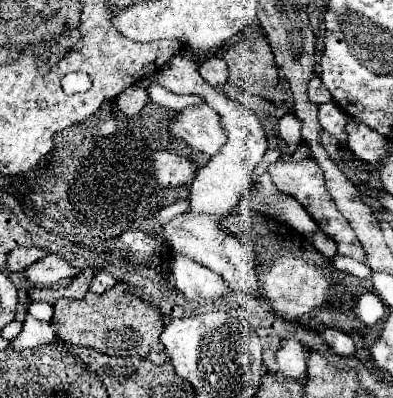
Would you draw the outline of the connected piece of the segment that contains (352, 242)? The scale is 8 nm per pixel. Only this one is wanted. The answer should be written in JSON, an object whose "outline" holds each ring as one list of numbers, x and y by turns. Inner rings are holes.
{"outline":[[302,159,302,161,290,161,290,163,284,163,284,161,276,161,276,163,270,163,268,165,268,173,272,175,272,181,274,185,280,189,280,191,286,191,290,193,294,199,298,199,302,203,302,207,310,213,310,217,314,217,314,221,318,221,318,229,324,231,328,237,334,239,334,243,338,245,338,253,340,255,348,255,356,261,366,261,366,253,354,233,354,229,350,227,350,223,340,215,340,211,336,209,334,205,334,199,330,197,328,189,326,189,326,179,324,179,324,173,322,169,318,167,318,163,314,159]]}

